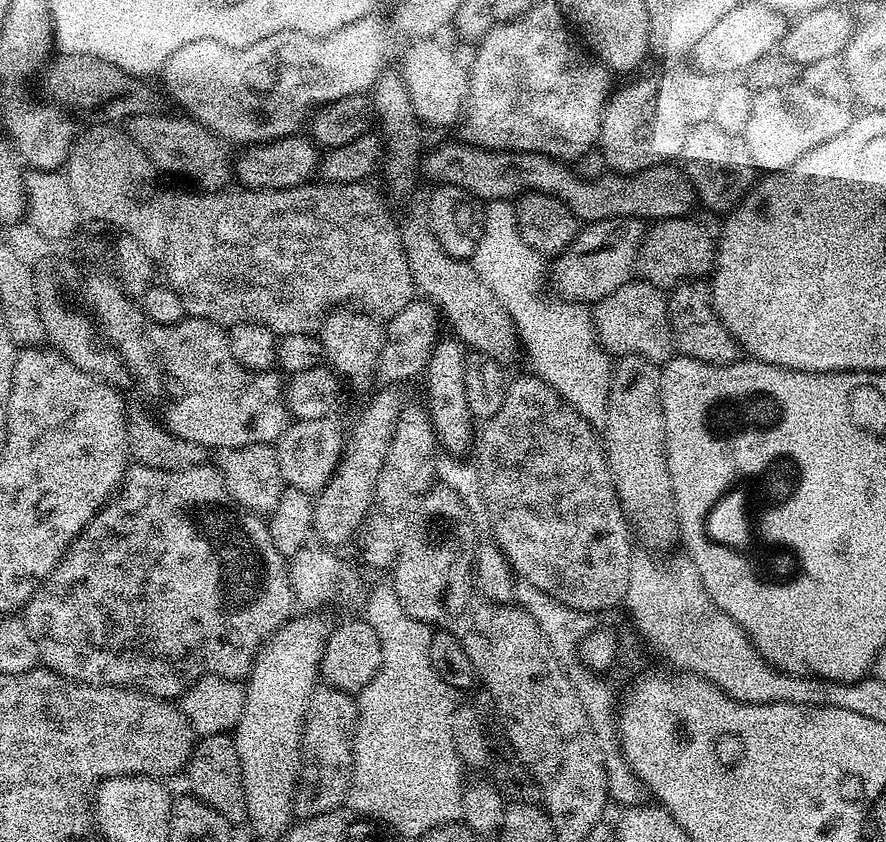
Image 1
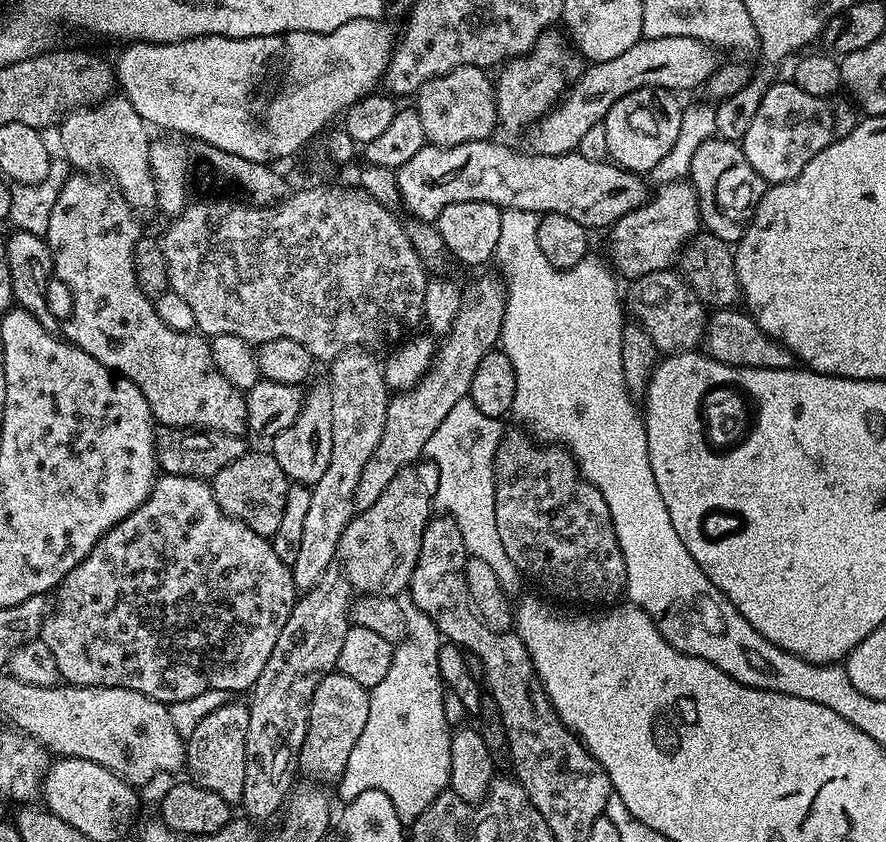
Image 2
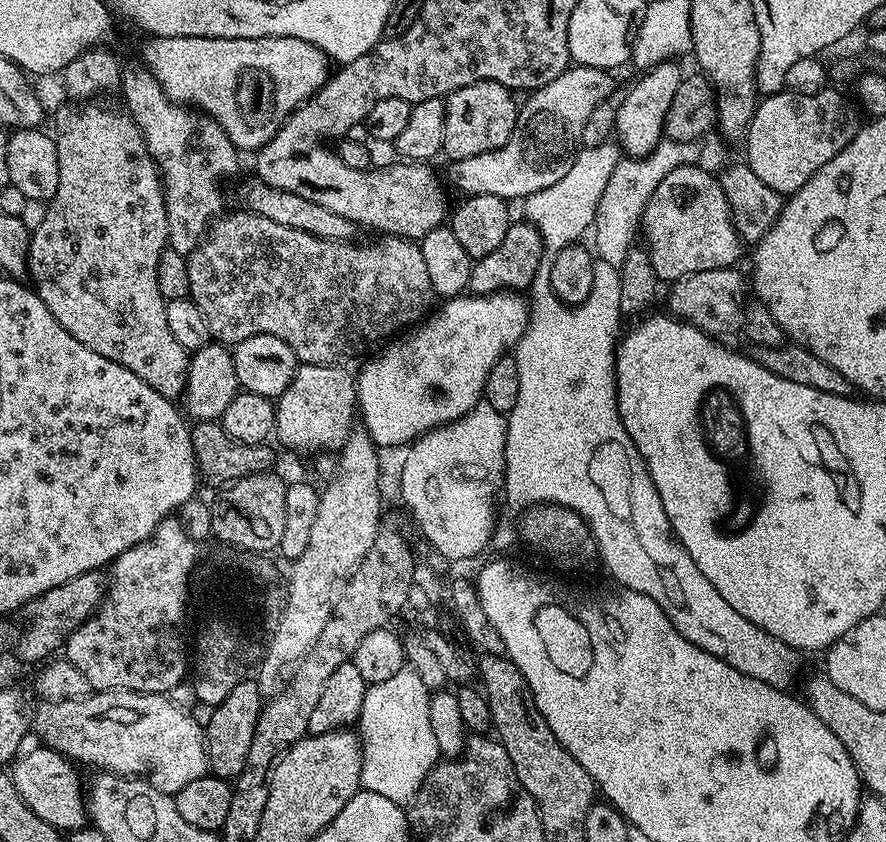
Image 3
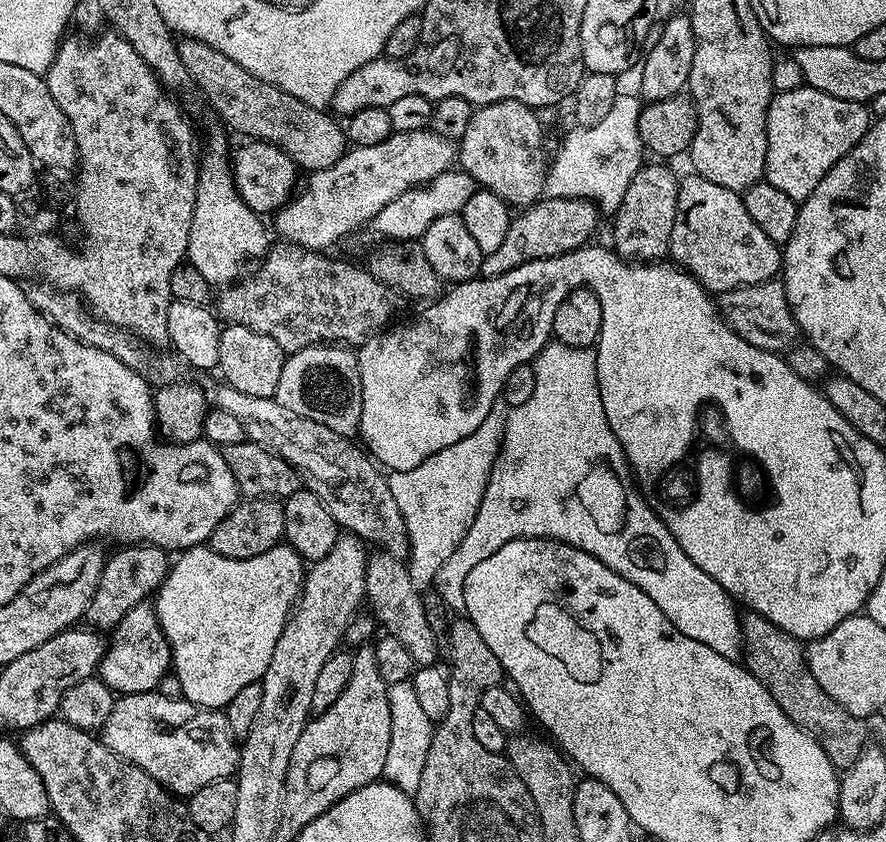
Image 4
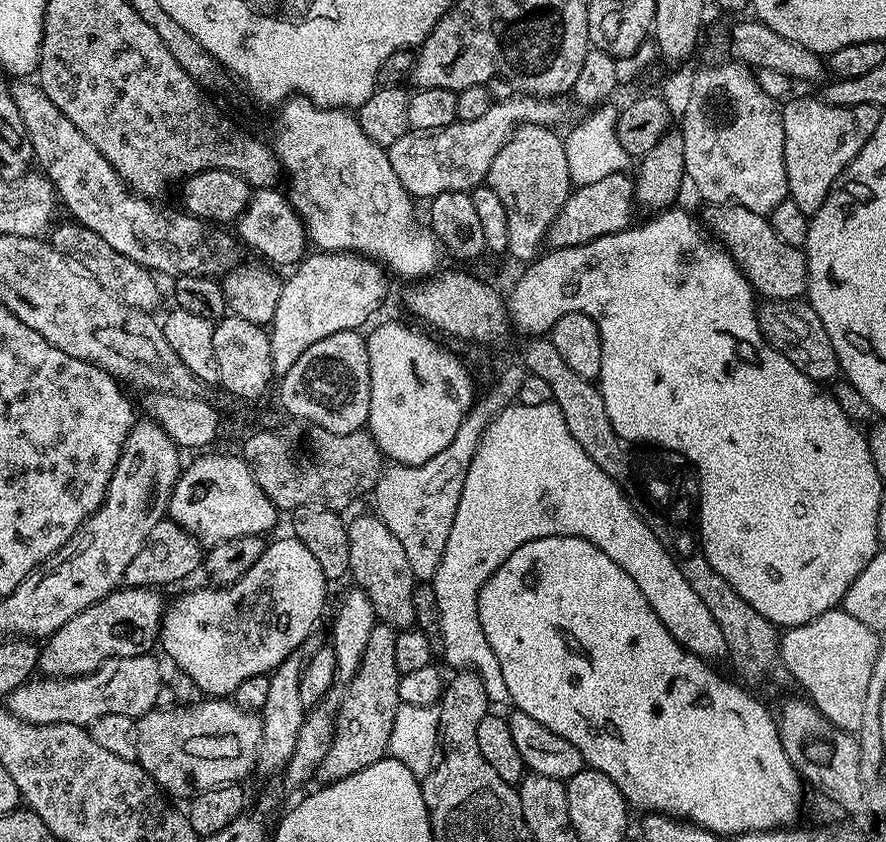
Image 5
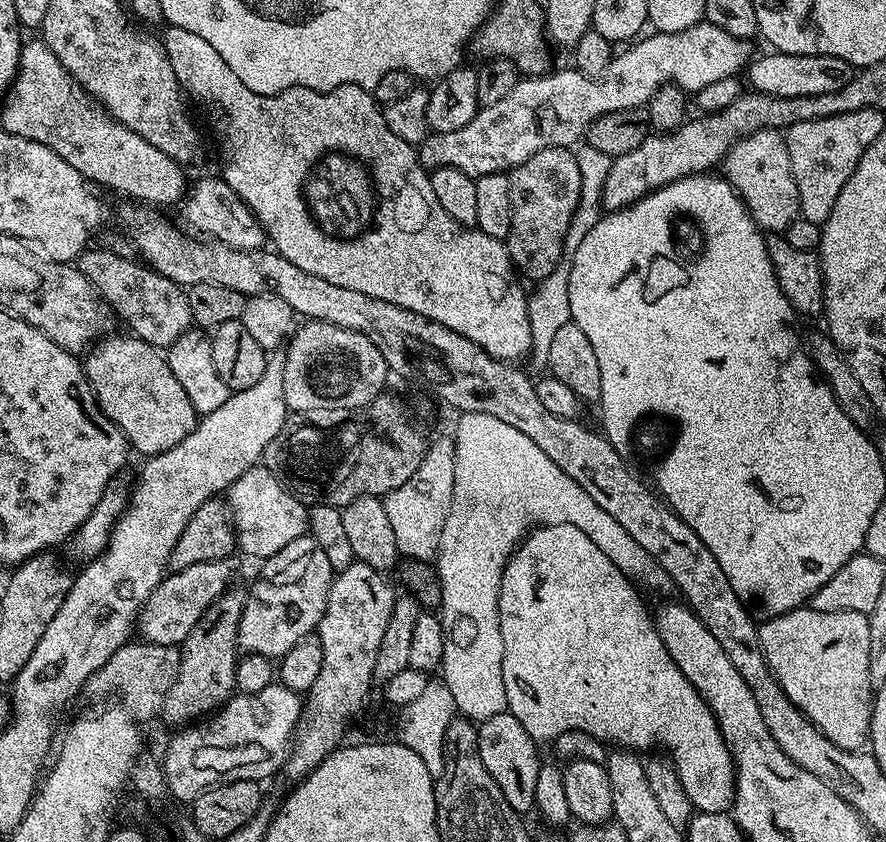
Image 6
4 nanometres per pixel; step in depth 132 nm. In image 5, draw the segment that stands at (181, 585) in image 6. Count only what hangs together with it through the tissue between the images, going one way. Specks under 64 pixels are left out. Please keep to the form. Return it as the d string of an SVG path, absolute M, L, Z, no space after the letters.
M121 587L112 592L106 598L94 602L86 610L74 614L66 626L62 626L52 636L47 637L45 648L38 652L38 668L45 677L67 678L70 676L88 676L98 666L102 666L107 660L113 660L115 656L146 656L157 647L160 638L160 621L164 619L166 600L161 593L154 588L130 588Z

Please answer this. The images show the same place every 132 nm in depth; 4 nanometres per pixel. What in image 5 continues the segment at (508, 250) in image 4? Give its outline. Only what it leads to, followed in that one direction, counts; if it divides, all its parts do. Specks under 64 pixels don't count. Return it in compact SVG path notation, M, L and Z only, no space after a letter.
M627 171L608 174L598 182L581 184L569 192L562 210L558 210L558 218L548 231L546 241L549 249L569 248L586 242L594 242L594 238L602 238L606 234L618 234L633 223L632 212L636 202L636 185Z

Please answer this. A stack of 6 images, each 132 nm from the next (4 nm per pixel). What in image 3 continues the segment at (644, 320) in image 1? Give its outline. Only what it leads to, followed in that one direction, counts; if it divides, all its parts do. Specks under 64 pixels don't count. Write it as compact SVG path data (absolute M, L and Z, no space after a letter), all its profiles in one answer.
M739 267L702 270L698 274L671 281L667 311L678 320L692 324L713 338L728 338L731 332L739 333L744 324L744 276Z

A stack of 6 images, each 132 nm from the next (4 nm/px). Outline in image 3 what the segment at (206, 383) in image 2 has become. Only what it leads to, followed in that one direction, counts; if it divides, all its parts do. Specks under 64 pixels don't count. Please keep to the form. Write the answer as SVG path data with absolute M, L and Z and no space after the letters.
M92 98L87 102L68 102L68 105L56 116L56 132L54 139L58 154L59 181L58 188L51 200L47 201L45 218L37 229L31 231L32 241L28 251L28 276L34 290L46 302L50 314L58 318L58 322L82 346L90 346L94 354L102 354L102 358L110 358L110 362L118 362L118 366L126 366L133 374L138 374L146 386L154 386L158 394L167 400L175 401L184 395L184 384L188 381L188 361L190 354L174 339L174 333L166 322L166 303L164 295L158 290L158 258L163 248L168 247L168 223L166 222L166 202L164 201L164 182L160 178L160 169L150 150L144 144L144 136L132 113L123 107L115 108L112 104L99 104L99 99Z

